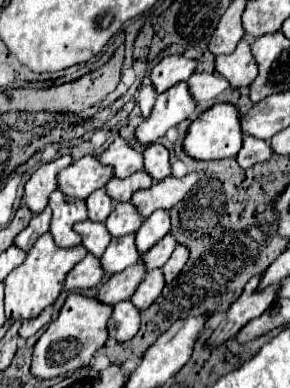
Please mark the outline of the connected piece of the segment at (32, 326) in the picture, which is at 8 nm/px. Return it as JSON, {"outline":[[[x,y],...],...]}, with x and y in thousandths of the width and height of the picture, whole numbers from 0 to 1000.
{"outline":[[[166,791],[166,796],[152,796],[124,822],[97,822],[97,827],[76,827],[76,843],[69,843],[69,853],[62,853],[62,863],[76,869],[76,874],[97,874],[97,869],[110,869],[110,863],[124,863],[159,832],[172,832],[172,812],[179,812],[179,796]]]}

